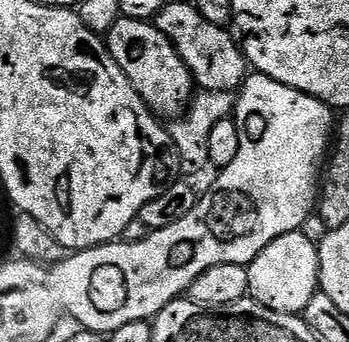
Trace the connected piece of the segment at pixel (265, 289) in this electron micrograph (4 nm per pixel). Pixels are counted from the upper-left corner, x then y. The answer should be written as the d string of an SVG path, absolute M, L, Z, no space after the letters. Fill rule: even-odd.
M297 232L278 236L259 256L248 263L248 293L255 302L283 314L303 315L306 304L318 292L320 284L320 251L317 243Z

